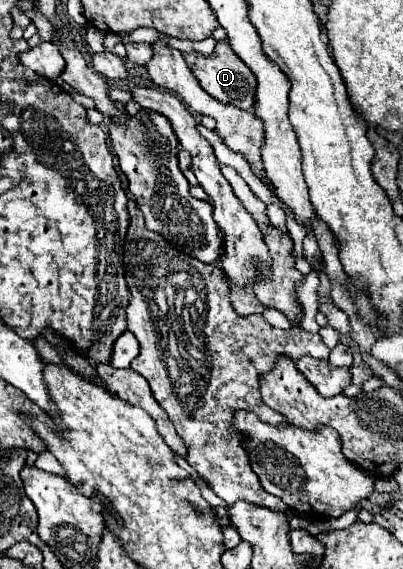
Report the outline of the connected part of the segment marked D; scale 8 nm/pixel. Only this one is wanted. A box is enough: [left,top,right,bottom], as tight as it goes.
[184,43,256,109]

